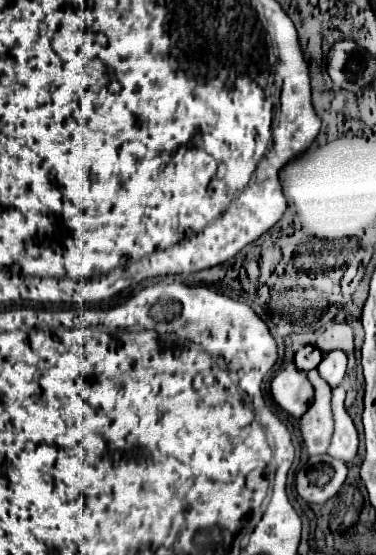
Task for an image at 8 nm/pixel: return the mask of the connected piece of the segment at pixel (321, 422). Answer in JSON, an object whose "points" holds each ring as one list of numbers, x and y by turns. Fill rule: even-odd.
{"points":[[316,369,308,371,308,379,314,387,314,401,310,403,308,411,298,419,298,425,308,455,320,455,326,453,334,431,334,421,330,411,330,387,318,375]]}

